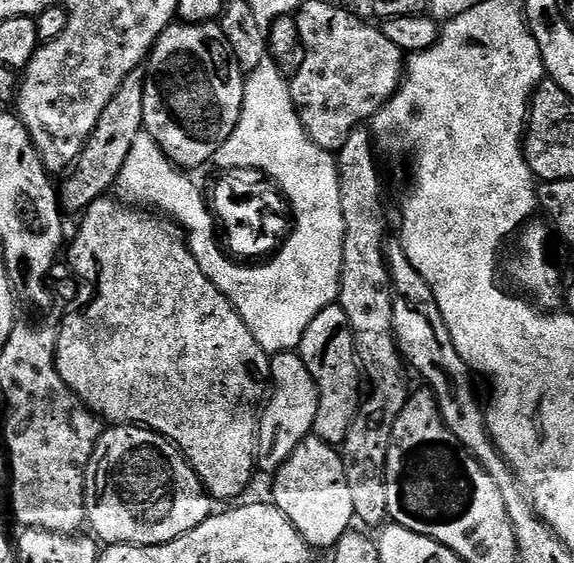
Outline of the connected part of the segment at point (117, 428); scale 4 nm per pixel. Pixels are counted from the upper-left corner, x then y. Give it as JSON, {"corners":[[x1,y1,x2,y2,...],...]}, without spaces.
{"corners":[[114,425,109,429,103,430,102,435,98,439,98,445,94,449,94,457,90,461,90,467,86,471,86,523,88,527,91,527,89,530,103,544,131,543,137,547,151,547,152,545,160,545,161,543,171,543,173,539,179,539,184,533,196,529,196,525,203,523,212,513,212,507,210,506,212,506,212,500,206,493,205,485,192,469,190,462,182,456,182,452,174,446,171,440,156,434,149,427,139,427,137,425]]}

